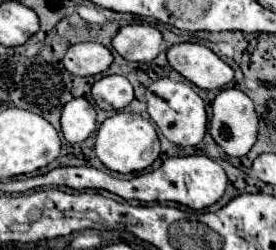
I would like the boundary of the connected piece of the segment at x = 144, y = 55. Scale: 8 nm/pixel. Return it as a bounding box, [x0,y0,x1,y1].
[113,24,163,62]

